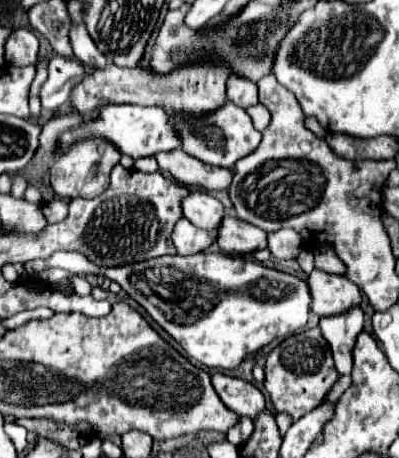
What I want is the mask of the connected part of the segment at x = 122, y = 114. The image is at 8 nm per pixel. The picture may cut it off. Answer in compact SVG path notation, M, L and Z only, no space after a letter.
M107 105L99 111L95 119L83 119L83 125L75 131L67 131L59 139L59 149L65 151L73 143L83 137L105 137L119 147L121 153L131 155L133 159L149 157L159 151L171 151L181 147L181 139L173 123L169 123L169 115L161 107L141 107L141 105Z

